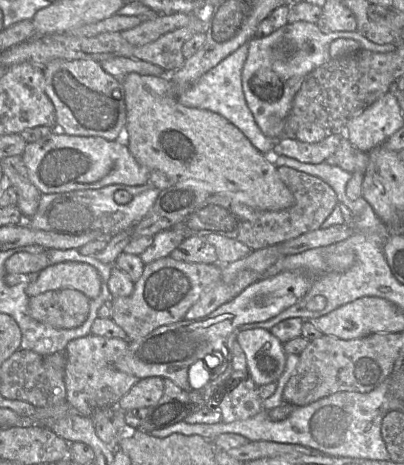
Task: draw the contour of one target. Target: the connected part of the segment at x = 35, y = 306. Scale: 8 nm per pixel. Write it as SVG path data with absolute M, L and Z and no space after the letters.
M75 289L47 291L29 299L29 315L57 329L74 329L88 318L90 299Z

